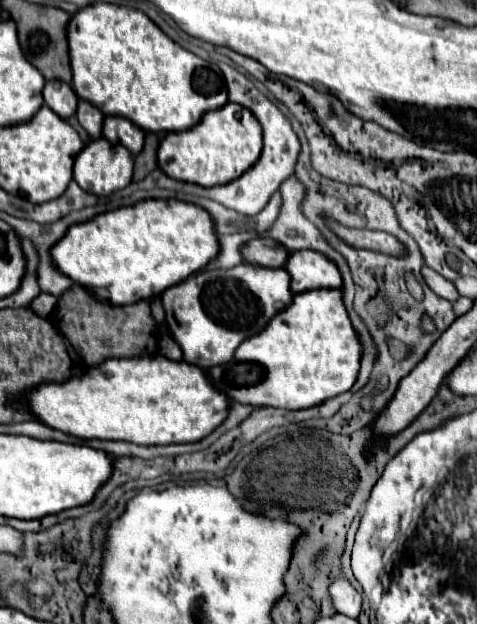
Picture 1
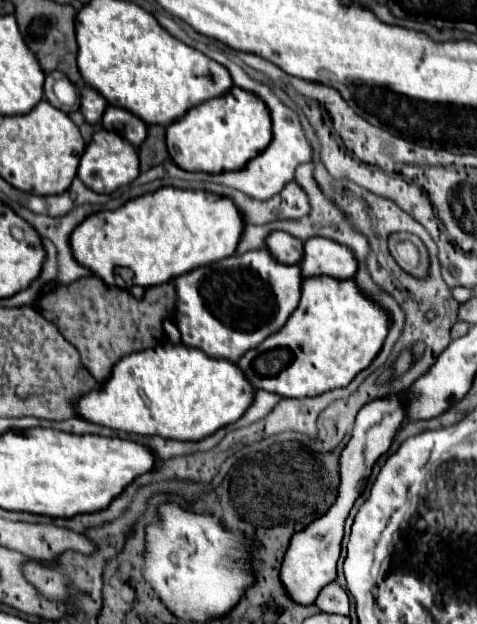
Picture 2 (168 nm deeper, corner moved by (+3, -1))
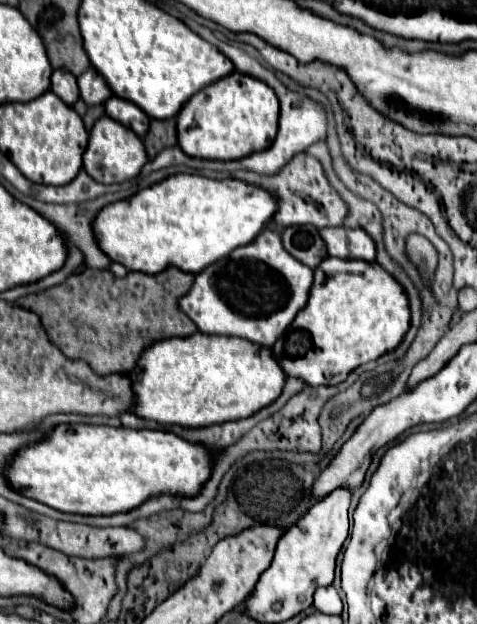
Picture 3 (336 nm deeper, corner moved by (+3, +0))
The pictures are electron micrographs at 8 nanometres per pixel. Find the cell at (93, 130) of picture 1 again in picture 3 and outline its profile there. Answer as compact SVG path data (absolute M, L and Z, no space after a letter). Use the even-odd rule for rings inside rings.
M89 67L81 77L77 77L77 85L79 85L79 91L81 91L81 99L89 107L103 105L113 95L109 91L105 79L93 67Z

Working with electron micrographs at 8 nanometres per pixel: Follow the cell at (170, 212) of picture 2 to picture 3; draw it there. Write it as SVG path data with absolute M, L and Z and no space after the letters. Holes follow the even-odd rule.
M173 175L155 183L123 201L111 203L99 211L93 219L93 235L99 249L113 261L125 265L129 271L141 271L145 275L157 275L165 267L177 267L181 271L199 273L209 263L229 255L233 247L251 243L261 233L265 223L277 211L277 199L267 191L247 185L243 181L225 179L213 181L199 175Z

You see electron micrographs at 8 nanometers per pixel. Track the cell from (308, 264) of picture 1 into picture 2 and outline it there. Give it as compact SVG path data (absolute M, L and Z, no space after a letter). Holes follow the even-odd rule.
M313 236L305 242L305 256L301 260L301 268L305 278L319 274L353 278L357 274L357 258L349 246L323 236Z

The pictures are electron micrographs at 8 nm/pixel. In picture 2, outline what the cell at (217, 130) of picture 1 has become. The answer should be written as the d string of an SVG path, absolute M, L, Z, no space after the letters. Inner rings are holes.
M233 86L227 94L193 106L181 120L167 128L167 150L179 168L195 172L241 170L271 142L271 116L265 102L243 88Z

